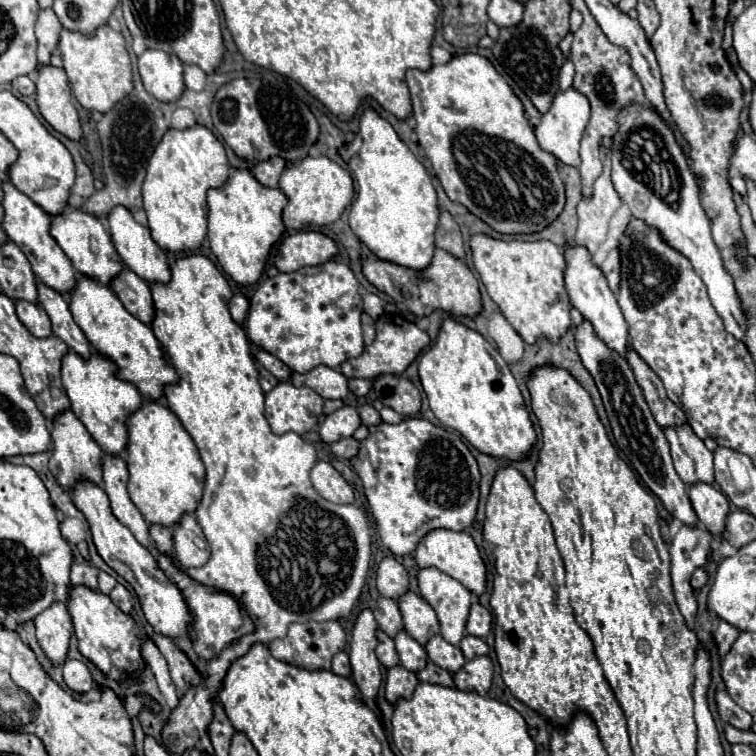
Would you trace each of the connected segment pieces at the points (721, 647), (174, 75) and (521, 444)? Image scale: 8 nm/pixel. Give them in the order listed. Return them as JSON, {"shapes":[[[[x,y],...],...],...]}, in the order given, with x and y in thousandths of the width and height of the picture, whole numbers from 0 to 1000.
{"shapes":[[[[952,821],[952,824],[950,824],[950,829],[947,829],[947,835],[944,835],[944,845],[947,845],[947,853],[950,853],[950,864],[952,864],[952,866],[960,866],[960,864],[966,861],[966,856],[968,856],[968,851],[974,848],[976,837],[979,837],[979,835],[976,835],[971,827],[963,827],[960,821]]],[[[196,65],[183,75],[183,94],[190,115],[209,134],[230,136],[243,123],[243,86],[241,81],[220,67]]],[[[590,422],[571,462],[558,467],[553,493],[569,541],[587,565],[603,567],[627,594],[653,607],[698,607],[709,586],[709,570],[690,520],[659,462],[635,440]]]]}

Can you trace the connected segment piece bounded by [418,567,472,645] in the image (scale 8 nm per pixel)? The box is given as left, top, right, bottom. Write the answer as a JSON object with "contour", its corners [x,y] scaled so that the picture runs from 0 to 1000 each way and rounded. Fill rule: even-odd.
{"contour":[[[566,750],[553,758],[553,776],[561,795],[577,808],[582,821],[582,840],[606,853],[616,840],[616,819],[624,800],[624,784],[593,763],[590,758]]]}

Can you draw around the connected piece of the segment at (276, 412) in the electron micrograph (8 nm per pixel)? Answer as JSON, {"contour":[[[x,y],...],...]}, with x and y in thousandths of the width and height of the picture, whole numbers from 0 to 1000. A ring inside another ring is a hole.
{"contour":[[[384,504],[368,507],[352,520],[352,554],[360,573],[373,575],[389,570],[394,575],[418,565],[426,549],[429,528],[410,512],[389,512]]]}

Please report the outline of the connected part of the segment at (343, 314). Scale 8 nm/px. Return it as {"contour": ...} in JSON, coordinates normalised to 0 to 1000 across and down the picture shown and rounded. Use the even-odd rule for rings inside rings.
{"contour":[[[434,345],[347,372],[331,398],[325,440],[336,456],[376,478],[386,491],[407,493],[418,483],[450,485],[481,464],[476,417],[474,369],[460,351]]]}

